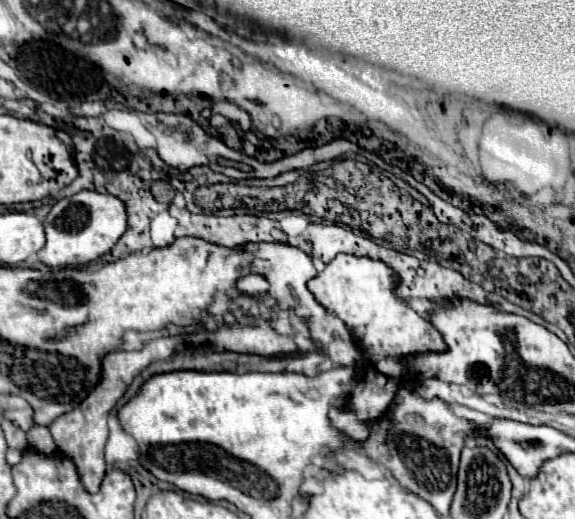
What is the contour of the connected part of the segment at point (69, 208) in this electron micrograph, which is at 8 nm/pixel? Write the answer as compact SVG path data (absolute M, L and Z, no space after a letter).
M82 189L72 197L60 199L46 217L46 245L38 253L38 259L48 267L68 267L90 263L108 251L124 237L128 229L126 203L120 197L98 193L94 189Z

